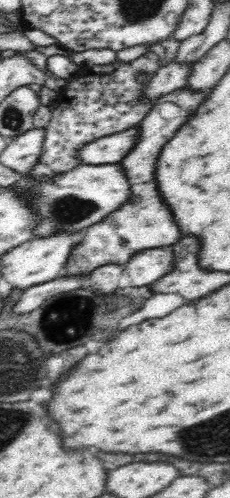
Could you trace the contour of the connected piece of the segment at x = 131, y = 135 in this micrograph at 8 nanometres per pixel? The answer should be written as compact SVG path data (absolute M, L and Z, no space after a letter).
M142 126L100 138L81 151L83 161L89 164L109 164L125 160L140 141Z

